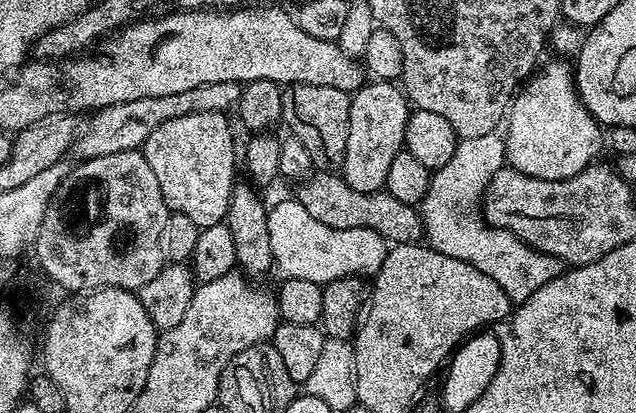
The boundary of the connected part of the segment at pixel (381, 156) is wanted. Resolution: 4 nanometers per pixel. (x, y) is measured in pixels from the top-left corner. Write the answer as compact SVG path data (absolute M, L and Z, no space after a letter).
M370 80L349 98L351 115L347 127L347 151L339 170L340 176L355 191L379 193L385 188L391 159L403 151L405 124L411 112L411 102L402 86L391 81Z

